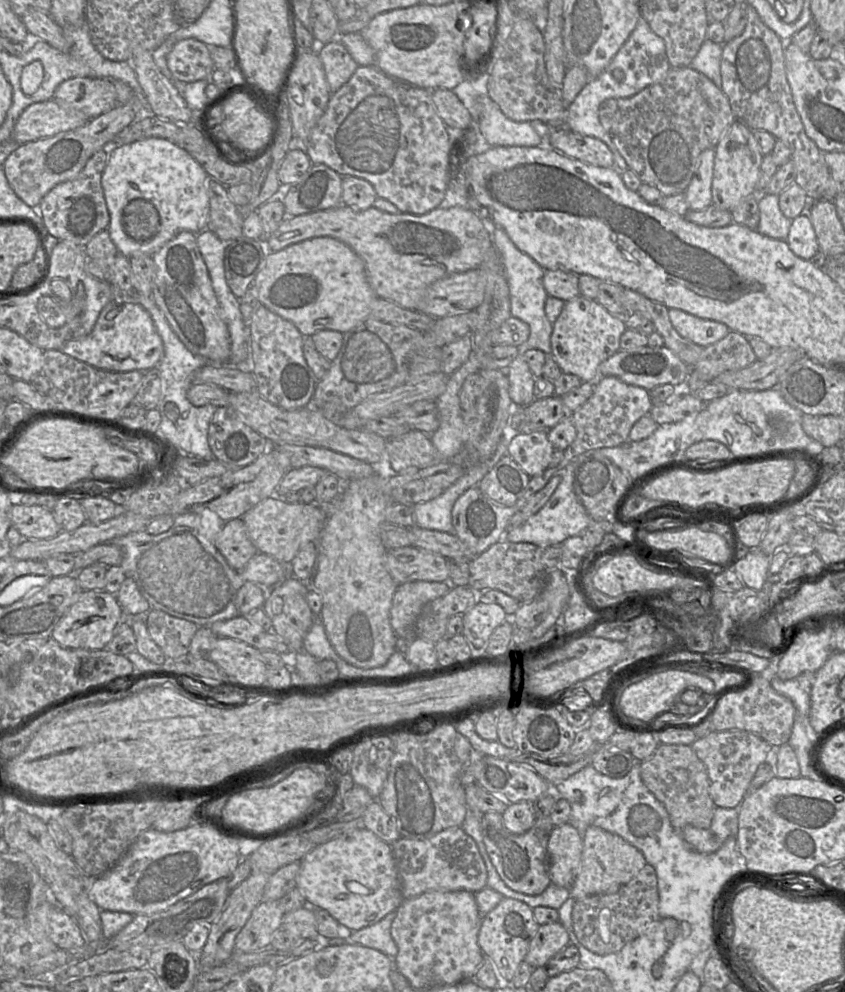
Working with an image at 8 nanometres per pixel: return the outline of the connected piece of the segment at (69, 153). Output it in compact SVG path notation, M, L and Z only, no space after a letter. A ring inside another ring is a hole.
M117 105L81 127L20 145L7 157L1 168L16 195L30 207L37 208L52 188L76 178L96 152L113 146L116 135L136 119L138 113L132 105Z

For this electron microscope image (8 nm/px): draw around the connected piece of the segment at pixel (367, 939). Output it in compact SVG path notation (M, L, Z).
M396 911L388 913L380 921L370 926L353 931L346 937L337 937L323 940L327 944L360 944L377 949L394 959L398 953L398 947L391 936L391 924L396 916Z

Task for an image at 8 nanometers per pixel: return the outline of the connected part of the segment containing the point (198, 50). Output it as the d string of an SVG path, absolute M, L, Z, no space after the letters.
M194 38L174 44L167 55L167 67L173 79L183 83L208 79L215 69L208 46Z

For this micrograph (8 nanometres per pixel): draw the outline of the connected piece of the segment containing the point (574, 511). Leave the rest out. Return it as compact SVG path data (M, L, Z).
M572 459L561 472L561 482L545 505L537 513L526 519L519 527L509 532L506 532L505 528L502 539L513 543L532 543L544 549L548 546L560 545L569 537L580 535L588 527L592 519L574 492L574 471L575 461Z

